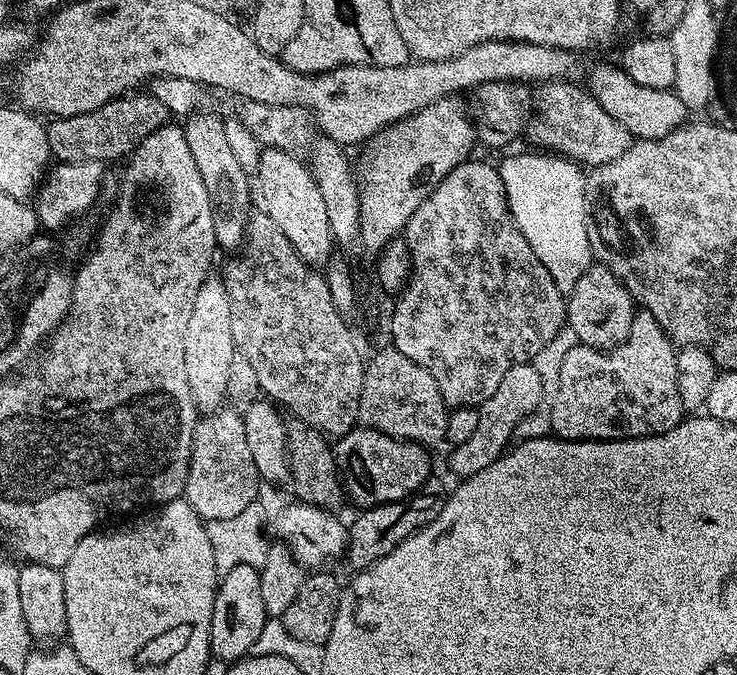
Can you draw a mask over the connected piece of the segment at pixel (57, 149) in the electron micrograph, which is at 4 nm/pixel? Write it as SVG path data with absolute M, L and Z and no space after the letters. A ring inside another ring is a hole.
M132 94L127 98L117 98L109 104L104 104L98 110L87 112L86 114L78 114L77 116L61 116L51 121L47 125L48 146L53 157L56 156L60 162L105 162L104 160L112 160L115 156L131 153L140 141L145 140L150 134L154 134L160 127L167 125L170 118L170 109L167 104L161 102L158 97L145 94L145 96L136 96L140 94Z

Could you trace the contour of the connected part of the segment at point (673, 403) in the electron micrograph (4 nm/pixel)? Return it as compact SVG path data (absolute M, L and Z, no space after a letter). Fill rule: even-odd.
M644 314L641 320L632 320L630 324L631 331L614 348L601 350L598 348L587 348L582 343L577 343L575 348L569 350L567 354L559 361L556 369L556 393L552 396L552 422L550 418L550 428L553 433L561 440L634 440L645 436L660 436L663 432L670 431L677 424L681 423L682 405L678 386L676 385L676 354L674 347L668 335L664 333L659 322L654 317Z

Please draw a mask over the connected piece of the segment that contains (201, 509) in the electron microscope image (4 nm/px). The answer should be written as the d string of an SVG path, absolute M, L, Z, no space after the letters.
M224 411L205 415L197 423L196 437L192 440L192 461L184 496L205 522L241 514L246 506L258 500L262 487L260 471L254 466L254 453L250 451L250 438L246 436L244 417L239 411Z

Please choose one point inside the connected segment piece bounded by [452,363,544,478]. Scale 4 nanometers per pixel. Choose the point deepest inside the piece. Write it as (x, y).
(517, 394)

